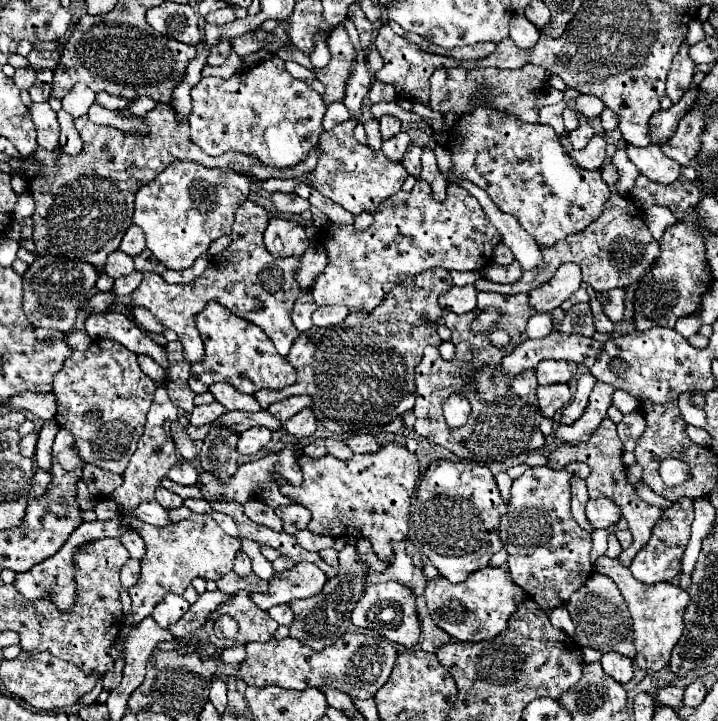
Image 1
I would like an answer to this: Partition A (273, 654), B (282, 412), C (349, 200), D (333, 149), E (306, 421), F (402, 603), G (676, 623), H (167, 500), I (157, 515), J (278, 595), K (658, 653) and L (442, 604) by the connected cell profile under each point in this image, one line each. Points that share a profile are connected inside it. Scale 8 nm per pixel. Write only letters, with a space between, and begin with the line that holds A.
A
B
C D
E
F
G K
H
I
J
L

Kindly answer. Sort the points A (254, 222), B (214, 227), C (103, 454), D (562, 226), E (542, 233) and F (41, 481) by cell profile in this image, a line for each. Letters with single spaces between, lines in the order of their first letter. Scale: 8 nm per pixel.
A
B
C
D E
F

